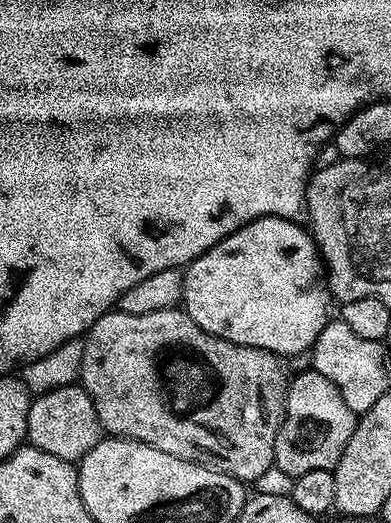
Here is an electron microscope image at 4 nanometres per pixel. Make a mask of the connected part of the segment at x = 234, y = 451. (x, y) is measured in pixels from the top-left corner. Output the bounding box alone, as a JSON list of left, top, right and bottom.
[79,307,289,483]

